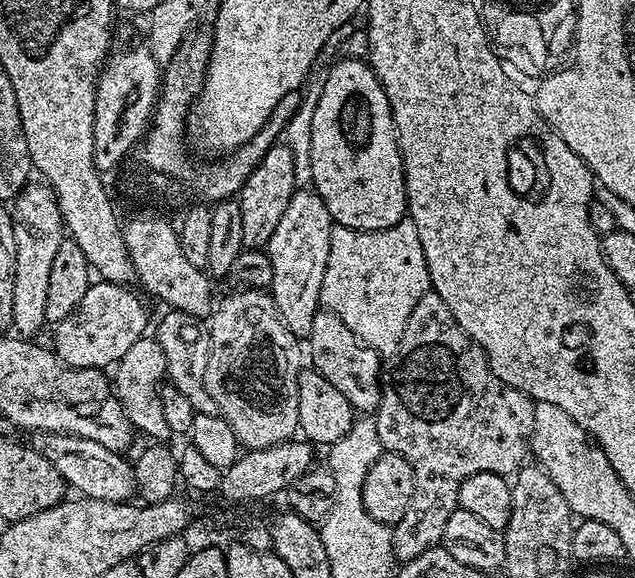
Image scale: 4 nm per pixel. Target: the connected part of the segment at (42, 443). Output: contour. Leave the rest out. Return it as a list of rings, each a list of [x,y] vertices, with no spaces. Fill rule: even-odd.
[[[38,432],[31,437],[30,445],[53,464],[58,474],[64,476],[69,489],[77,488],[76,492],[81,497],[122,503],[131,501],[137,495],[135,467],[129,461],[127,464],[121,453],[98,442],[90,442],[90,438],[73,436],[70,432]]]

